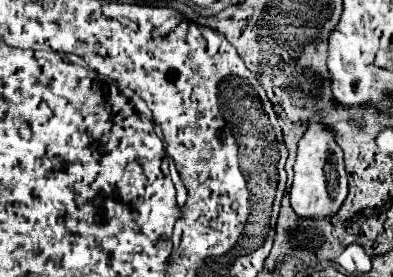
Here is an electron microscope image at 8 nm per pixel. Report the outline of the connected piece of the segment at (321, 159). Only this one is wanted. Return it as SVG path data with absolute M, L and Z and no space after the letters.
M321 116L309 122L305 136L299 142L295 160L295 180L291 186L291 208L301 220L335 216L348 194L348 177L345 170L343 151L331 138L331 130L321 124Z

